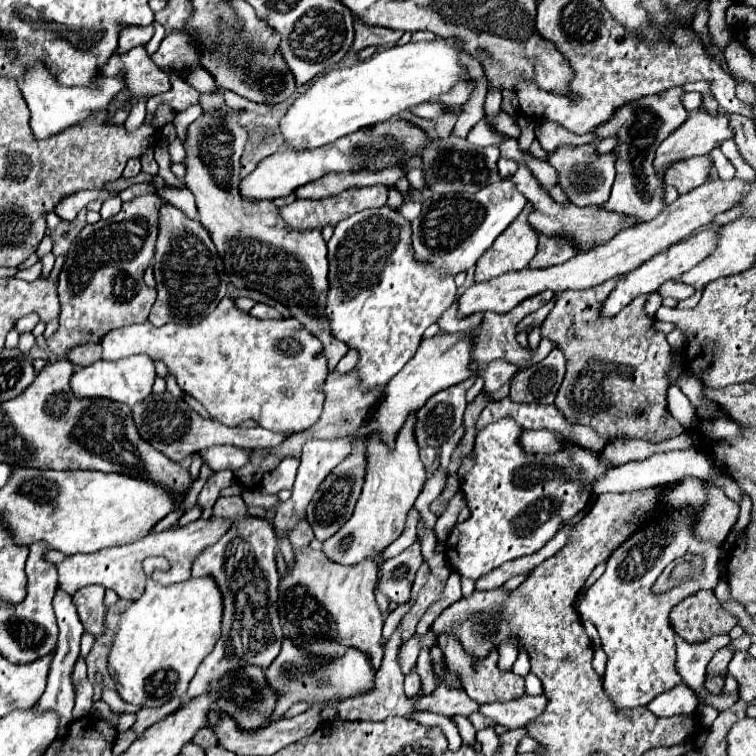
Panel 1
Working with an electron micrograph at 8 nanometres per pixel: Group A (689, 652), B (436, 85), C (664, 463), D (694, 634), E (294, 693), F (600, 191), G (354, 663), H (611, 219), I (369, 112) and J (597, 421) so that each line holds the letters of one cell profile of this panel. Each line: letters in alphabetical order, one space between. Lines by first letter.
A
B I
C
D
E G
F
H
J

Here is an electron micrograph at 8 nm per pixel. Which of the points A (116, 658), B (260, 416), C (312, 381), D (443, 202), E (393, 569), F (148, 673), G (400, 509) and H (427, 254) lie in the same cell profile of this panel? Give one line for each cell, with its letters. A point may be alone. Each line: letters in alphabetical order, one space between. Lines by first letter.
A F
B C
D H
E
G

